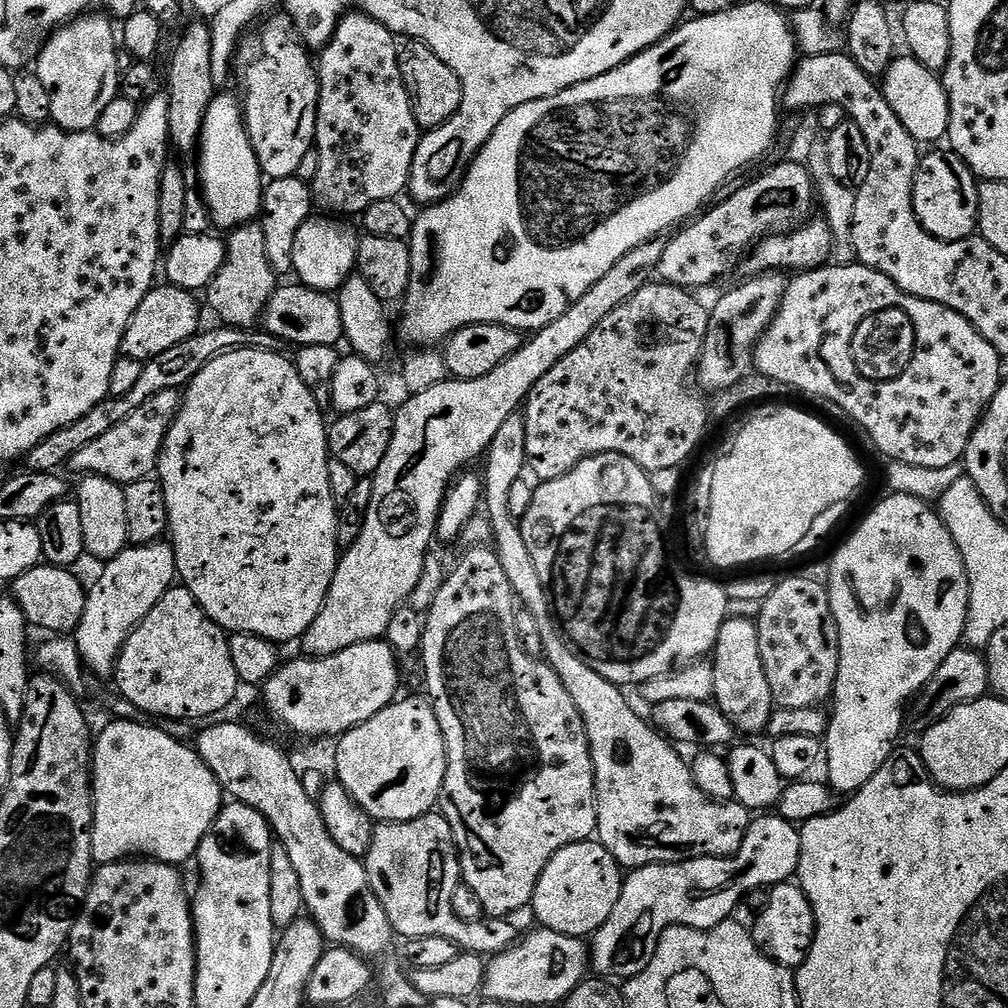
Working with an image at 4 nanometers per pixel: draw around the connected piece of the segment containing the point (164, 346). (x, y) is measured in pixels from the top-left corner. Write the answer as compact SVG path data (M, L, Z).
M154 286L142 298L142 306L134 310L134 318L130 318L130 326L126 326L126 334L122 338L121 353L135 360L150 361L158 354L166 354L173 346L189 340L196 332L201 331L200 304L193 293L171 286Z

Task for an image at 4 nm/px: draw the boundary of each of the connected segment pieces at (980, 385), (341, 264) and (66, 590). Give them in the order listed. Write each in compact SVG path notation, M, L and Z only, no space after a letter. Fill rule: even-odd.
M859 262L829 263L823 268L793 275L787 281L780 308L769 326L760 335L752 363L759 375L772 380L773 385L789 384L796 392L821 396L837 404L858 427L876 443L876 448L889 461L906 462L910 466L945 468L960 464L964 451L980 422L984 409L1000 389L999 352L978 334L978 330L962 314L929 300L908 296L886 274ZM876 308L904 308L916 324L916 360L904 368L900 380L892 384L868 384L868 320Z
M313 214L308 217L308 221L302 226L302 230L298 230L298 234L294 237L294 254L292 255L292 272L297 276L299 283L306 288L313 288L319 292L335 294L340 291L348 277L356 272L356 255L358 254L358 246L361 237L356 236L356 232L351 228L349 221L344 218L333 218L328 214Z
M41 562L37 568L11 581L10 588L11 599L16 601L33 629L41 628L48 632L44 634L72 634L82 622L82 610L86 610L88 593L69 569Z

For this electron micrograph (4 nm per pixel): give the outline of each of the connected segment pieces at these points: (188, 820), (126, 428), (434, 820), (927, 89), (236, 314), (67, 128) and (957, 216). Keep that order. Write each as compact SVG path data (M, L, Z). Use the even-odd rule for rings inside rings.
M113 719L113 724L105 726L94 740L92 750L92 858L97 865L114 864L117 860L129 858L147 858L149 860L160 860L164 864L173 866L184 866L187 860L191 861L195 857L196 851L200 849L200 843L205 834L210 830L210 826L218 818L220 809L225 803L226 796L222 791L220 783L214 778L210 766L201 758L195 747L189 746L183 739L176 739L171 731L155 728L152 722L139 724L138 722Z
M166 390L150 398L150 402L134 410L134 414L126 418L126 422L114 426L114 430L102 434L102 438L90 442L90 446L78 450L70 465L71 471L80 472L84 476L110 478L121 486L152 476L157 471L166 434L175 422L176 415L180 413L181 399L181 393L177 390Z
M433 810L427 816L419 816L410 822L401 824L377 823L372 829L370 850L362 857L366 878L370 882L370 890L382 902L382 910L386 910L388 923L392 925L397 937L413 940L414 938L450 938L461 950L473 952L485 958L497 956L511 948L518 939L516 930L507 924L504 918L492 918L484 924L480 920L459 920L452 909L454 890L462 883L460 875L460 854L456 850L454 834L450 830L450 822Z
M910 54L897 55L891 66L885 69L882 91L886 102L890 102L890 110L898 114L898 122L902 122L902 126L906 126L906 130L910 130L910 134L921 145L932 144L935 140L943 141L947 137L950 110L944 81L937 73L922 66L922 62Z
M258 222L244 224L227 233L226 243L228 253L222 270L206 289L208 304L221 325L252 330L263 321L266 306L278 287L277 274L270 266L270 258L266 258L266 234L262 234Z
M96 10L69 20L67 24L63 24L61 28L53 32L34 61L36 76L50 93L51 123L63 132L93 131L98 118L102 118L102 113L106 111L106 106L110 106L110 102L120 91L122 73L118 70L116 52L118 32L115 27L112 29L111 22L113 23L107 15Z
M951 150L921 155L912 201L920 224L934 238L963 242L977 231L980 219L978 180L964 165L964 159Z

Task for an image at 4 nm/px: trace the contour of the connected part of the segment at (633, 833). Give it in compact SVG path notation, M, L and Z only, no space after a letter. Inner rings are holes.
M517 414L502 422L498 434L490 442L483 461L482 471L482 508L492 527L492 540L498 562L502 562L502 570L506 574L506 582L510 582L513 597L524 596L526 611L538 622L538 634L542 636L544 647L542 656L549 666L562 680L562 686L574 698L574 706L578 706L578 714L582 714L582 722L588 735L588 749L594 762L594 778L596 779L596 836L599 843L615 858L616 863L624 870L635 870L651 864L673 864L690 858L703 856L733 856L742 846L742 838L746 838L746 830L752 825L753 813L742 804L712 800L698 786L692 777L689 761L683 760L674 747L673 741L661 734L647 719L644 720L628 705L628 700L620 696L621 689L611 684L602 674L590 670L586 662L582 662L568 645L568 641L558 631L553 617L550 615L548 596L544 593L542 582L538 579L538 570L530 559L530 549L522 538L520 521L510 514L510 490L514 482L525 475L526 462L526 422L523 415Z

